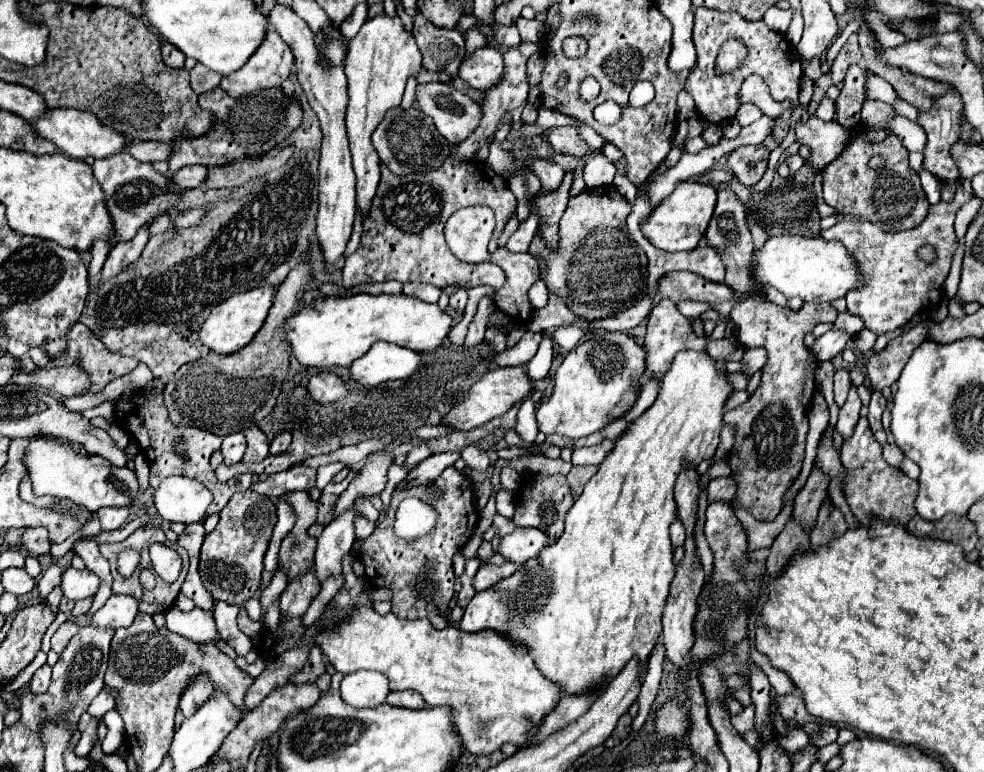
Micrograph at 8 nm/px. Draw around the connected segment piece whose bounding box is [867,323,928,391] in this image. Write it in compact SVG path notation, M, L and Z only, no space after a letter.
M924 323L917 324L917 327L913 327L905 335L893 339L881 353L873 353L869 357L867 377L875 391L891 387L899 379L901 369L909 361L913 349L917 349L917 345L921 345L921 341L925 339L923 329L928 329Z

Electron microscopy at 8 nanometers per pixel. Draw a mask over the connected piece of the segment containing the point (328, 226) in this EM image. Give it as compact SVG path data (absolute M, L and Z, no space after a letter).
M275 5L271 11L271 27L281 35L281 39L293 49L295 67L299 83L307 93L311 109L317 113L323 129L323 145L321 145L321 161L319 161L319 213L317 213L317 237L321 251L325 255L325 263L333 265L343 255L347 241L351 237L353 221L355 221L355 173L351 167L351 151L345 131L345 109L349 103L347 95L347 77L343 67L339 65L323 65L319 63L319 51L315 45L315 35L307 29L307 23L301 17L295 17L291 9L285 5Z

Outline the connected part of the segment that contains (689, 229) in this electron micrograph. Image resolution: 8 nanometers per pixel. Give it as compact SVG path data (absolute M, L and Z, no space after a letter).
M683 181L683 185L677 185L675 193L671 193L671 197L663 201L663 205L659 205L651 213L651 217L643 223L643 233L655 247L663 251L691 251L703 237L709 219L713 215L715 203L717 203L717 189L713 185Z

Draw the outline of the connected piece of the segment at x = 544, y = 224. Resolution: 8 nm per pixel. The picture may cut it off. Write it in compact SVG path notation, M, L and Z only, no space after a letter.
M575 171L565 173L565 181L559 187L559 193L537 191L535 195L529 197L529 209L539 217L537 235L547 243L551 251L557 251L559 247L559 219L567 209L569 187L573 183L573 177L575 177Z

